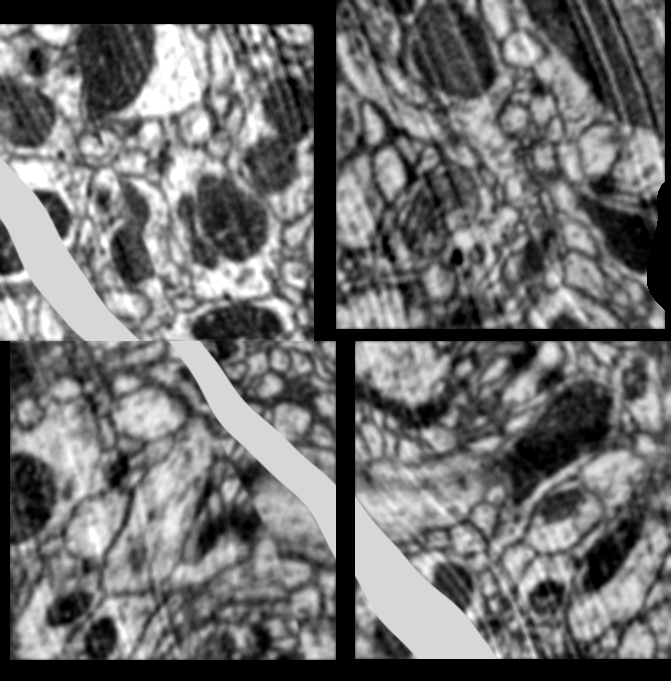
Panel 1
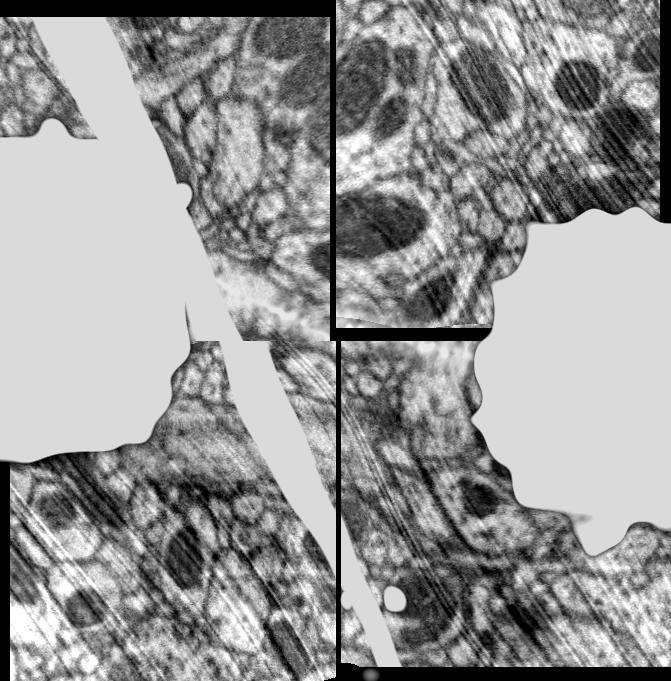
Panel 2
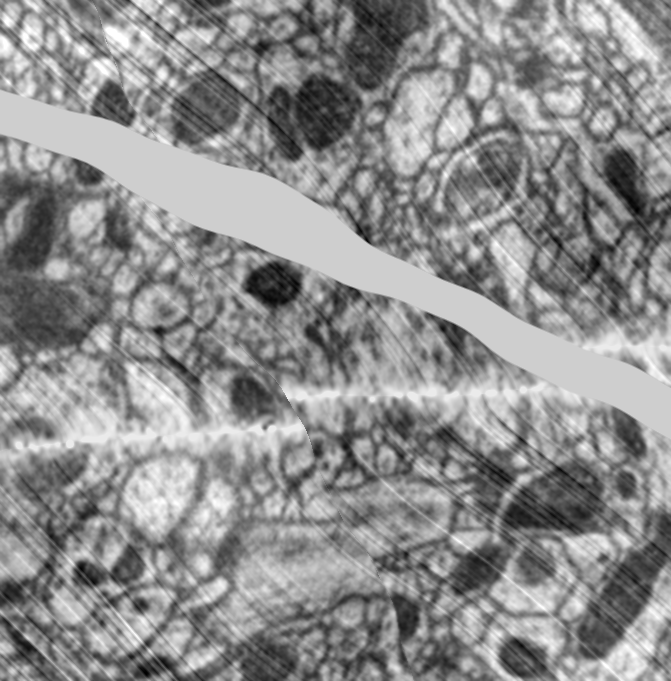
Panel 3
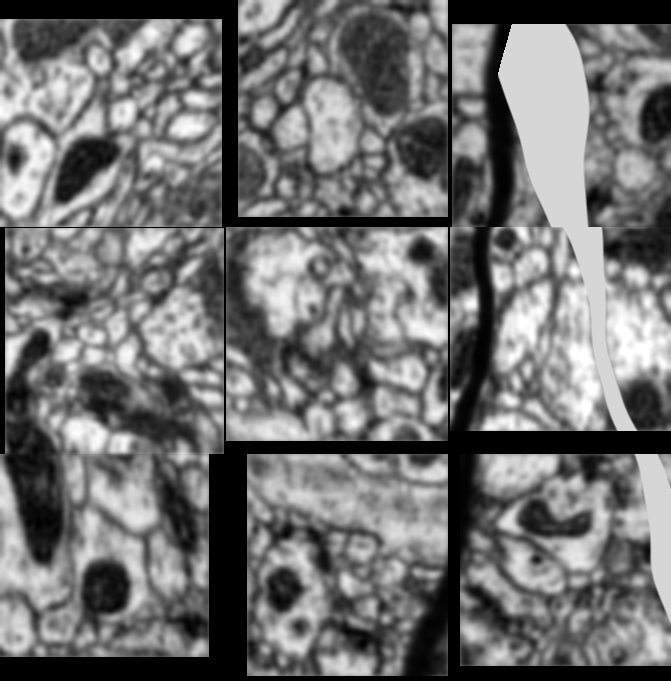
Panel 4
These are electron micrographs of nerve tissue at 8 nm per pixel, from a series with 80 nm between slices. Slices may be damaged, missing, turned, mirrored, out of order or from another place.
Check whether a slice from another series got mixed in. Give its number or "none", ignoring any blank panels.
none

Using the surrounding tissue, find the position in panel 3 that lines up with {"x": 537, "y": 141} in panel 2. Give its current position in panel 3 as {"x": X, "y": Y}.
{"x": 125, "y": 239}

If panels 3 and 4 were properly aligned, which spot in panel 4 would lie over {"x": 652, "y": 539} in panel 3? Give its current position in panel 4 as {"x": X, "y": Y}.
{"x": 26, "y": 416}

